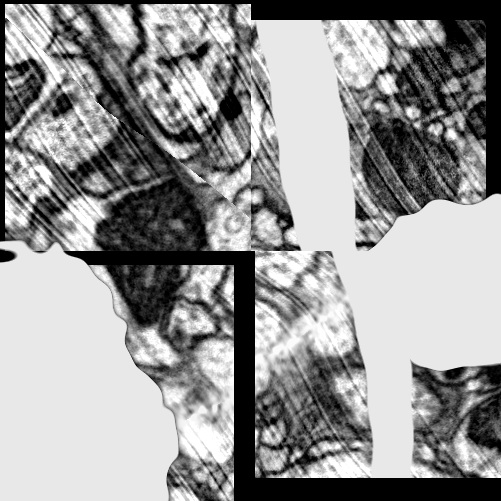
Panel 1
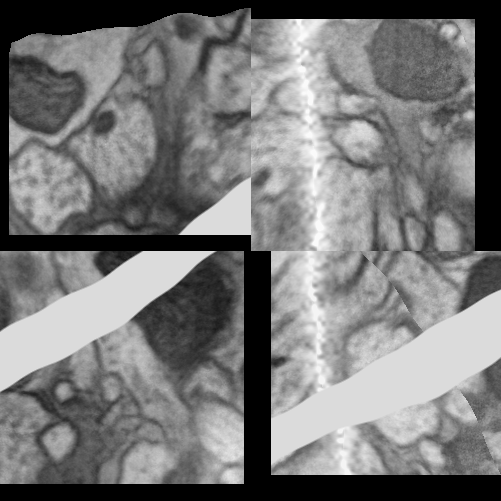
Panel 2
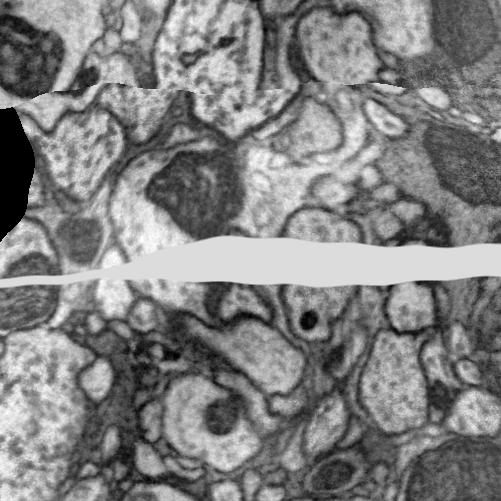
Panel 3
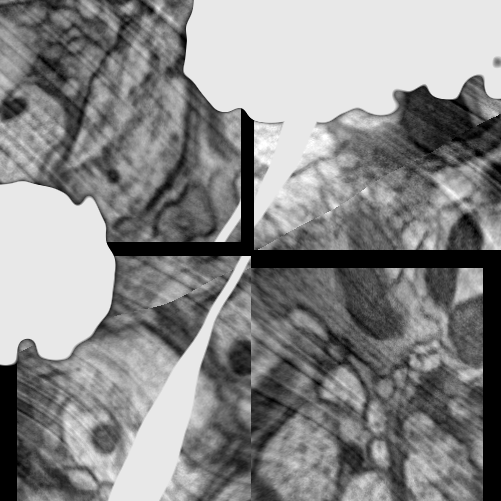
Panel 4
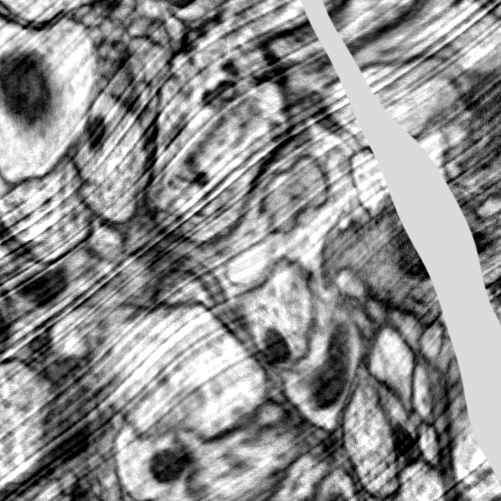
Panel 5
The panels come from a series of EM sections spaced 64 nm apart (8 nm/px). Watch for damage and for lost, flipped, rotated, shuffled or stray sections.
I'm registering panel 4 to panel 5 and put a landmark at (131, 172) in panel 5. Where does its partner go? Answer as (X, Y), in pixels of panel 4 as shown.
(46, 144)

